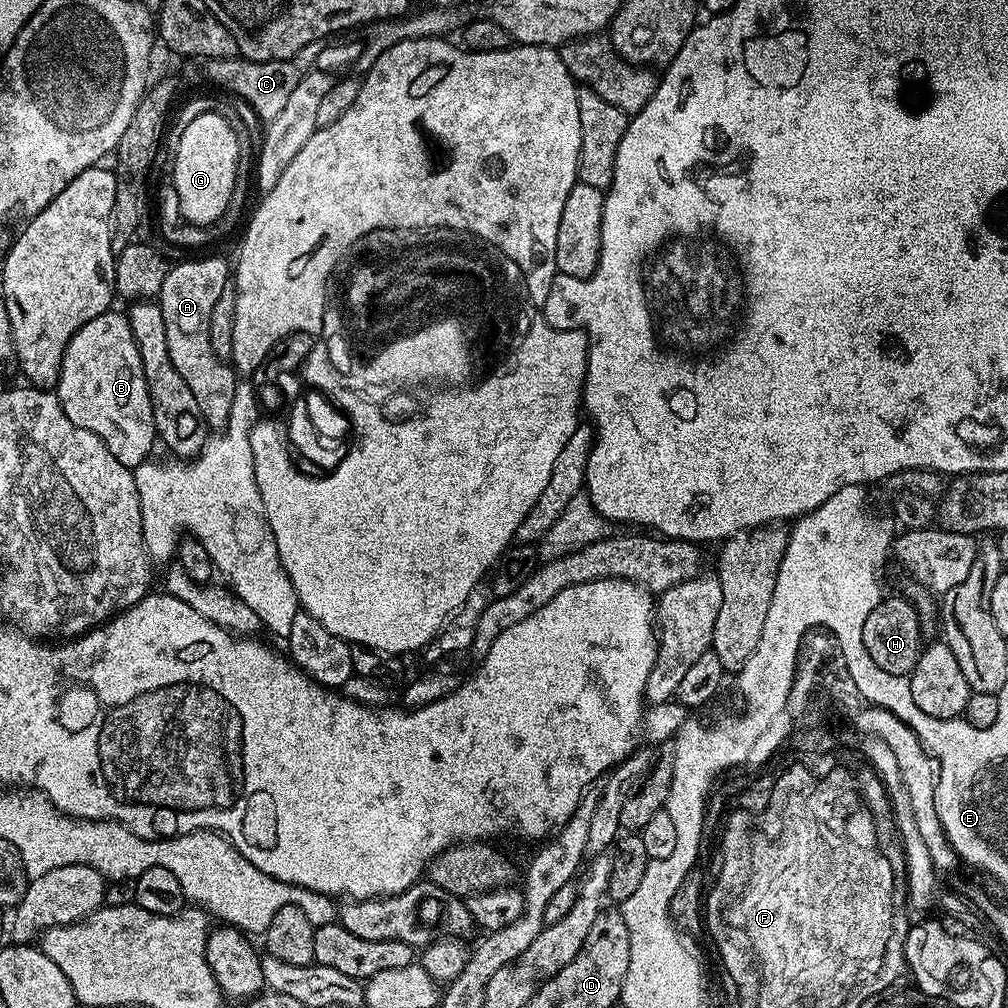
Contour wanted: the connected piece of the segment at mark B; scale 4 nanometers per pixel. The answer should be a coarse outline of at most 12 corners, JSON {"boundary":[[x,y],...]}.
{"boundary":[[123,311],[70,338],[54,385],[74,426],[135,469],[157,443]]}

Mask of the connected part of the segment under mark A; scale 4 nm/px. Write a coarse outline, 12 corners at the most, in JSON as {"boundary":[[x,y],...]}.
{"boundary":[[216,256],[169,267],[158,295],[170,362],[212,430],[238,383],[210,346],[230,283]]}

